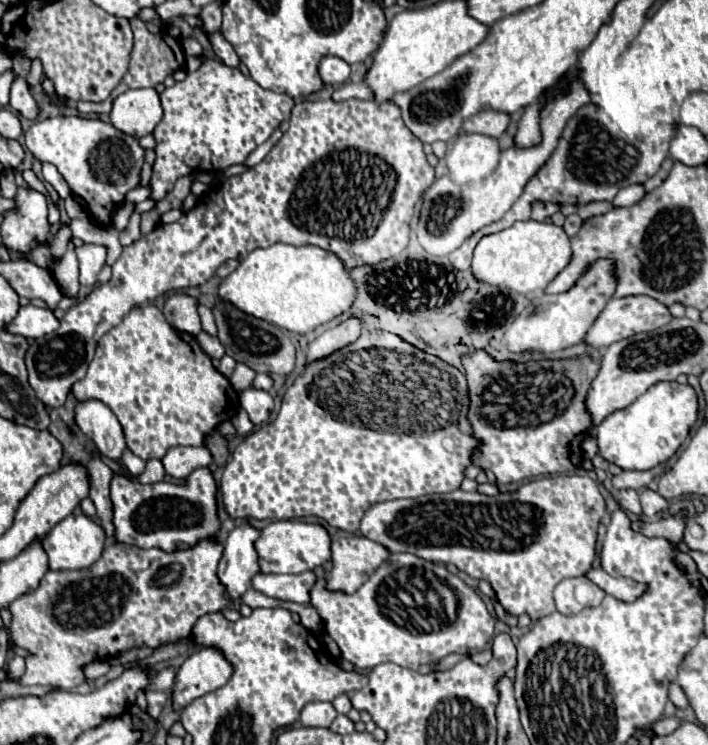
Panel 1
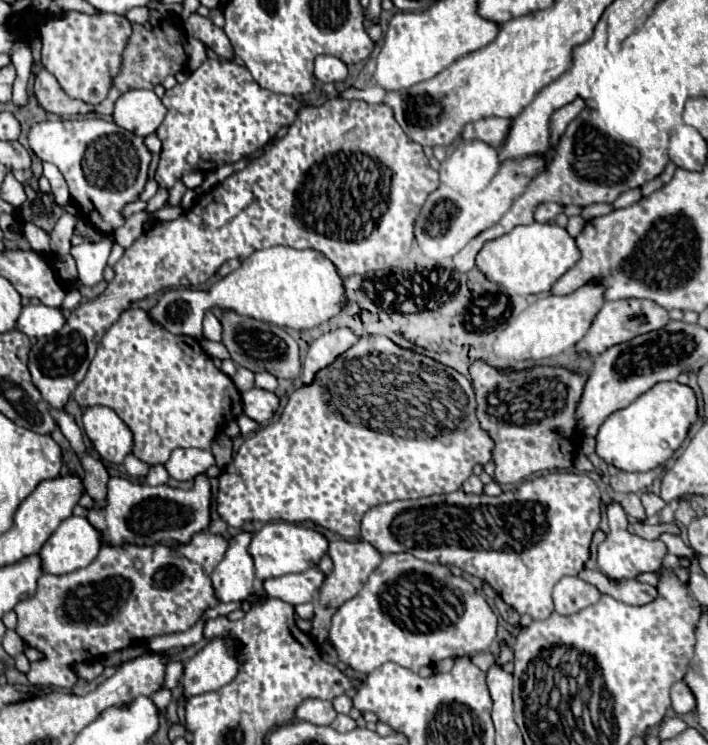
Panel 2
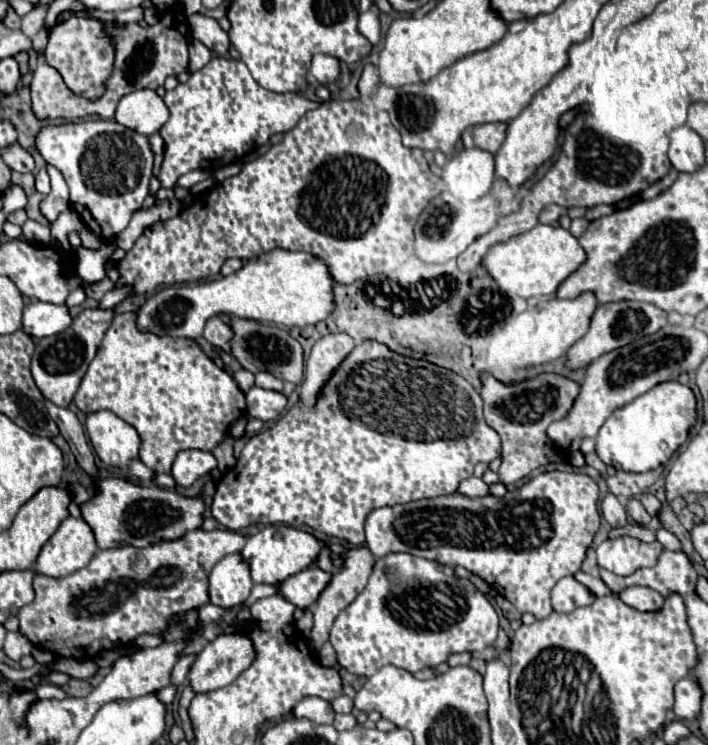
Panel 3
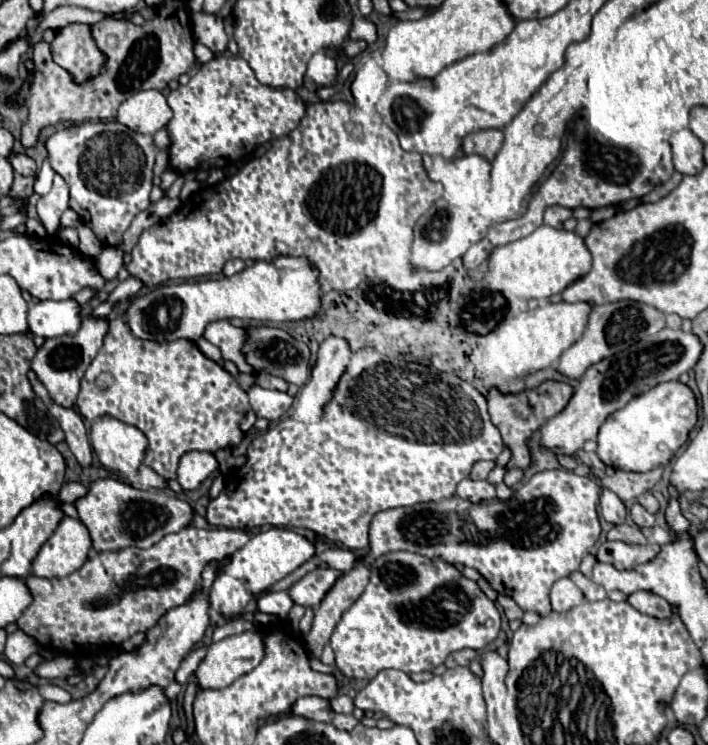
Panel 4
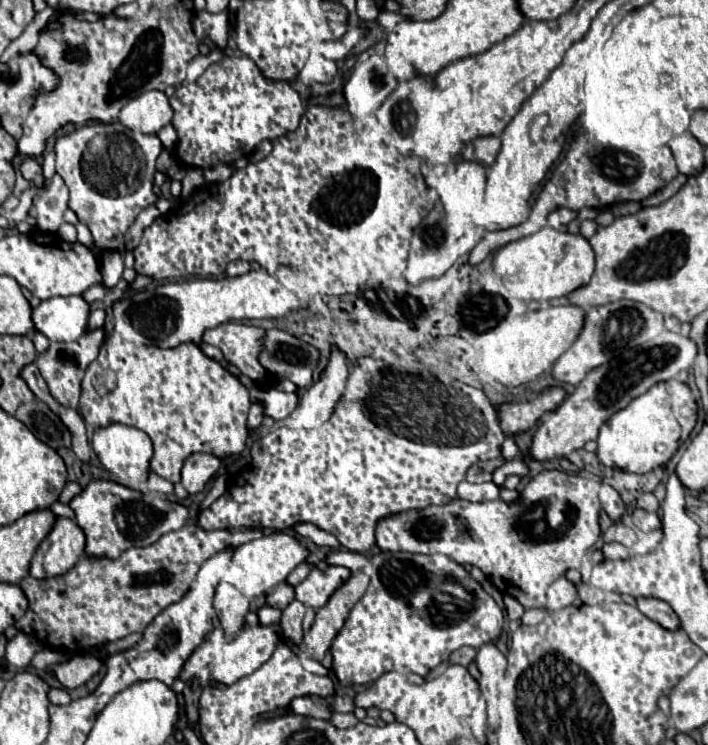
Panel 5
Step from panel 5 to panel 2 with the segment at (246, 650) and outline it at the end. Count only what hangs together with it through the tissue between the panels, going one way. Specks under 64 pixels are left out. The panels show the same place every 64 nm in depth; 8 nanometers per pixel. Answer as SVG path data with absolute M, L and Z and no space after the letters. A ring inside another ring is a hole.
M216 638L208 642L194 658L184 664L182 686L184 698L218 690L234 680L238 672L236 642Z

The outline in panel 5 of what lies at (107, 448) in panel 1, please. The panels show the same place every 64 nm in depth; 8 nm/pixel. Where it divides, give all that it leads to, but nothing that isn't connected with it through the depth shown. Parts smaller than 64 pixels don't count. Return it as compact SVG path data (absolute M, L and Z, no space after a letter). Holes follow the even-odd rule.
M108 424L104 428L94 430L92 450L98 456L100 464L116 476L116 480L128 488L138 488L138 484L146 482L150 472L150 458L152 458L152 442L146 432L126 426L126 424Z

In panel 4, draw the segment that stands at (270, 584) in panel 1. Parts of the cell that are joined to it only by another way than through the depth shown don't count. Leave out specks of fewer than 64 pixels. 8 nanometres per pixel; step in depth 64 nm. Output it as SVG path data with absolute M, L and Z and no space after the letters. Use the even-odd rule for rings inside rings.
M316 568L316 570L308 572L304 578L300 578L296 584L292 584L288 588L288 594L296 604L300 604L304 608L318 606L338 576L340 576L338 570Z

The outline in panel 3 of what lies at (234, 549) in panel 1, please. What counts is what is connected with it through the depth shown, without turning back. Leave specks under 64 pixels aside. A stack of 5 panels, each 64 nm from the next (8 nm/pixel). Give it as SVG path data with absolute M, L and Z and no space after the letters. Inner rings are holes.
M240 552L224 556L210 572L210 602L224 608L238 608L252 590L252 576Z

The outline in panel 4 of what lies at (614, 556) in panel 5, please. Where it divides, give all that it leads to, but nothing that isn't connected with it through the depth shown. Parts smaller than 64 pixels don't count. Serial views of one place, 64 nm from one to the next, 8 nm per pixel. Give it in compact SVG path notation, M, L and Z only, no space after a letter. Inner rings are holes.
M606 542L606 544L600 544L596 558L598 558L598 562L612 564L614 568L630 570L636 564L644 564L644 562L652 560L658 552L660 552L658 544L634 546L634 544L626 544L626 542Z

